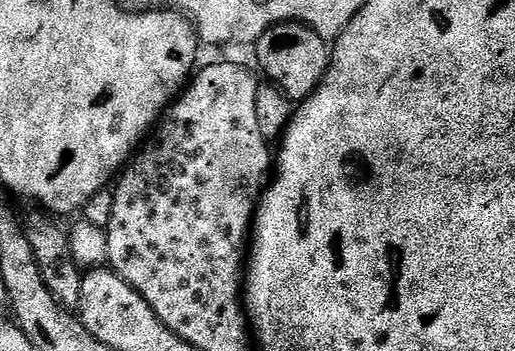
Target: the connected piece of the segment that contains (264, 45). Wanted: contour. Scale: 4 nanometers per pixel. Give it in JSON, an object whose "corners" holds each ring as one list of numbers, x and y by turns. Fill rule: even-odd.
{"corners":[[278,23,270,27,257,38,255,50,260,74,265,74,289,101,308,99,328,73,331,62,330,44,305,23]]}

